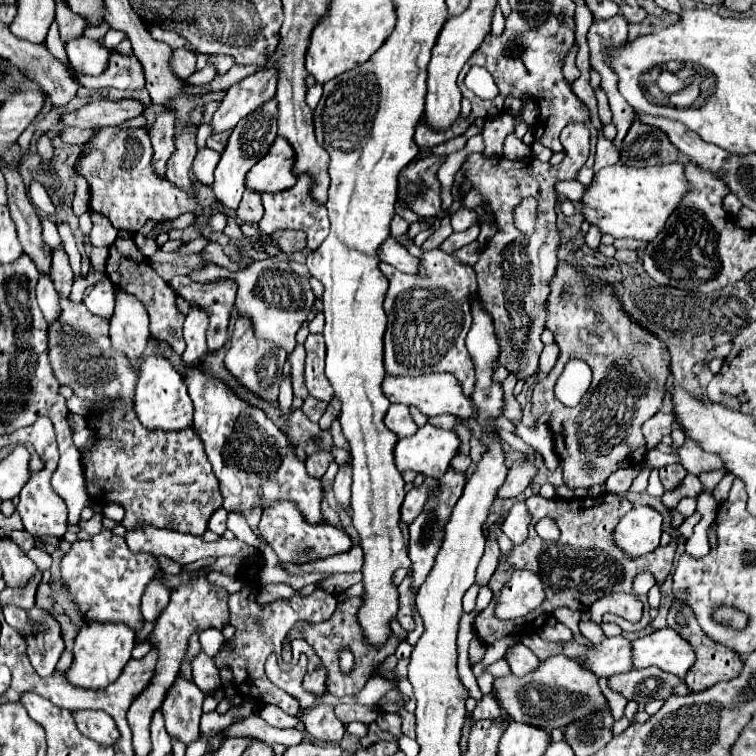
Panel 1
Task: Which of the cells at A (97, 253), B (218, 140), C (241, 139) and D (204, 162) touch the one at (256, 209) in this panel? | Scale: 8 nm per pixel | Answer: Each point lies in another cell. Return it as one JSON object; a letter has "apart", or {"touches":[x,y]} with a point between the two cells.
{"A":"apart","B":"apart","C":{"touches":[241,198]},"D":"apart"}

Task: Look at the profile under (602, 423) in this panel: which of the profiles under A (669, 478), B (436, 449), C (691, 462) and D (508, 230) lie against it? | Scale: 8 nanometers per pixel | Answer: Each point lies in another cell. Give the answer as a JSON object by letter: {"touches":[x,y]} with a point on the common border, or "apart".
{"A":"apart","B":"apart","C":"apart","D":{"touches":[549,294]}}

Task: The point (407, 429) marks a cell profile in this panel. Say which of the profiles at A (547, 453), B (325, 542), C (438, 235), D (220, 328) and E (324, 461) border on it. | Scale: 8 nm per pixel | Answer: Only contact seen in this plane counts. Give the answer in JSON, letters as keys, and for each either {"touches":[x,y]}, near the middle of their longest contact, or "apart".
{"A":"apart","B":"apart","C":"apart","D":"apart","E":"apart"}

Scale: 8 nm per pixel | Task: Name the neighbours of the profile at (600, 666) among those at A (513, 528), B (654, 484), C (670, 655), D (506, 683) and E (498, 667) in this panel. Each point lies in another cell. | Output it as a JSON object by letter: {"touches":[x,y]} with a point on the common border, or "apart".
{"A":"apart","B":"apart","C":{"touches":[632,655]},"D":{"touches":[589,670]},"E":"apart"}

